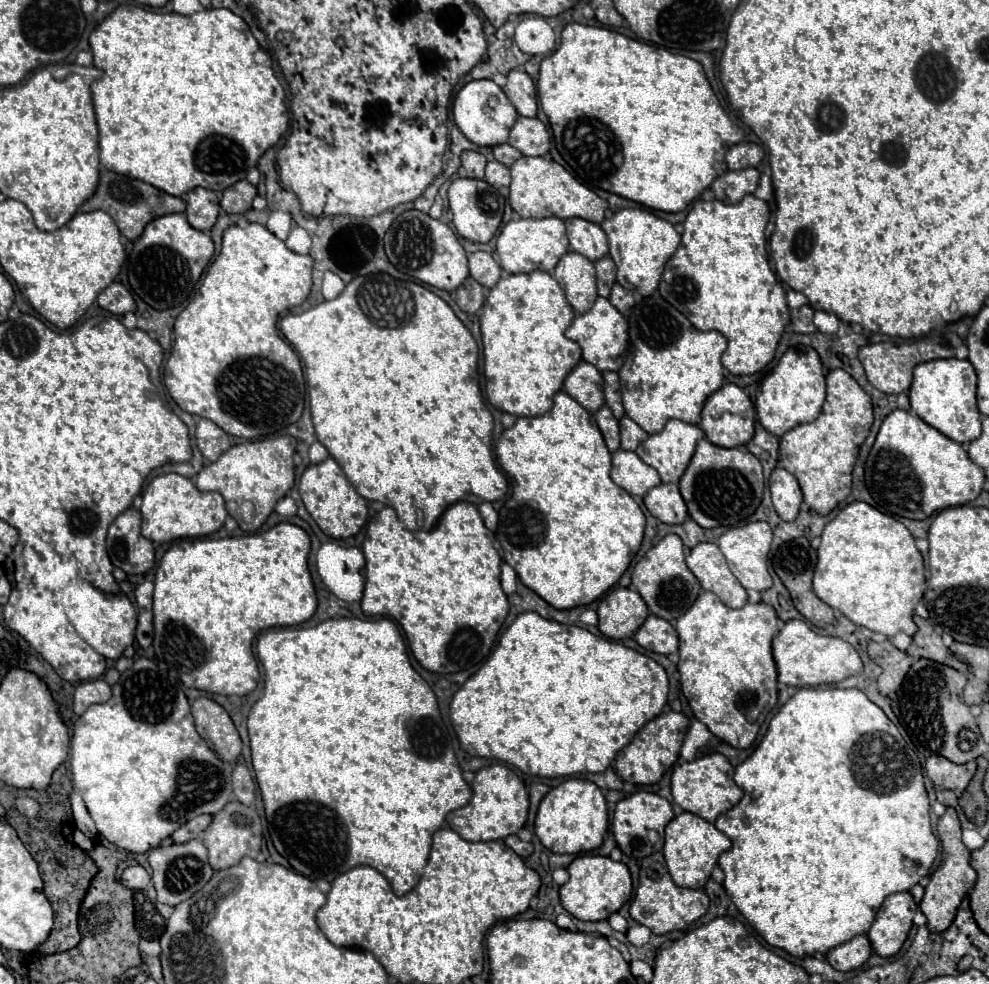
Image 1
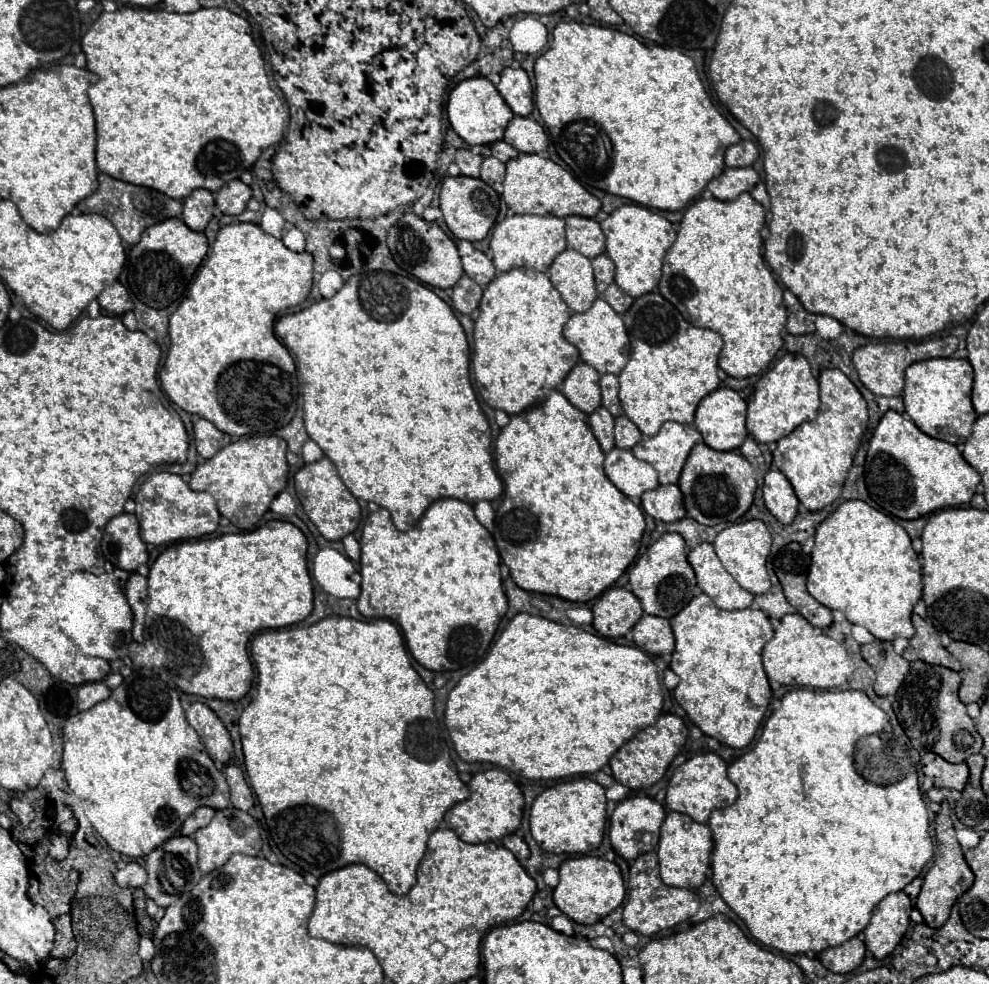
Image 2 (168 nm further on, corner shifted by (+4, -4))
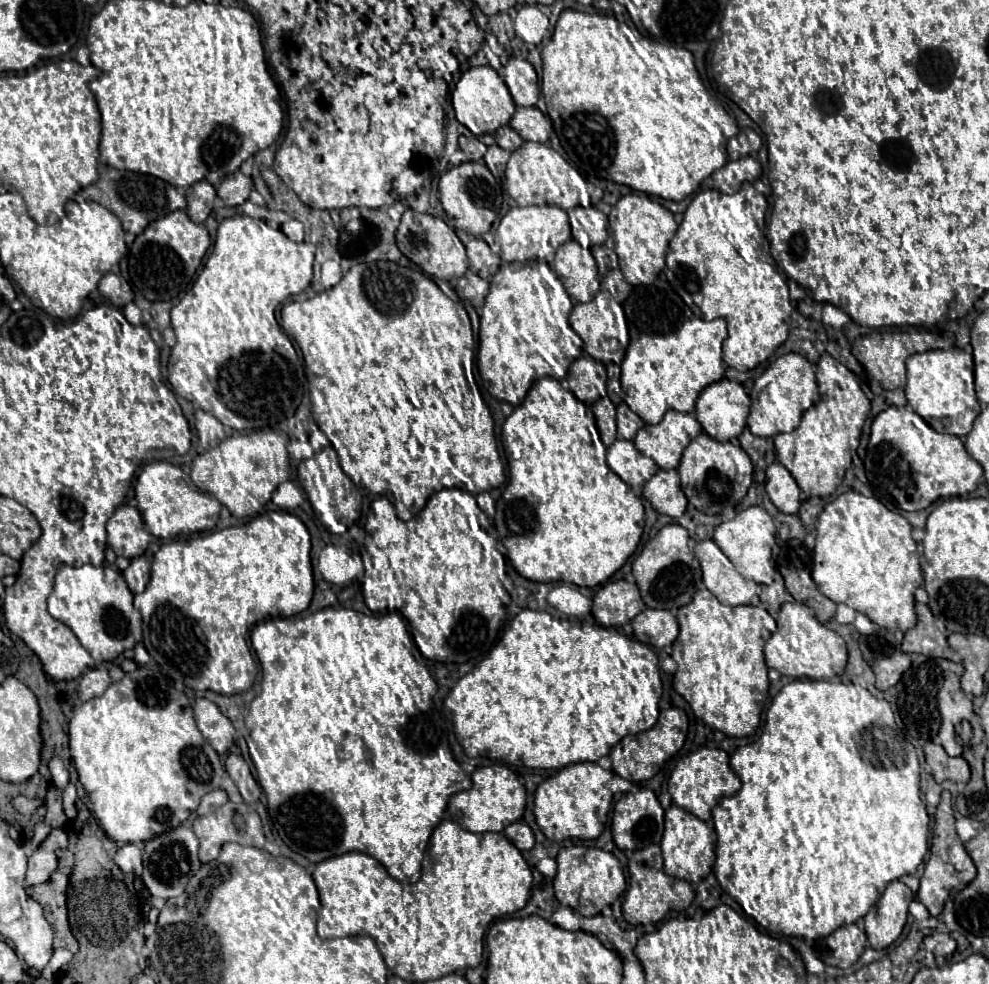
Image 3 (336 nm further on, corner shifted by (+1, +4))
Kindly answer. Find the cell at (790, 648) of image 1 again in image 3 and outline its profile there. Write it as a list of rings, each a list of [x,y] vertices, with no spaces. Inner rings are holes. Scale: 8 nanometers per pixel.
[[[783,603],[777,617],[777,633],[765,643],[765,663],[787,677],[833,679],[847,667],[847,645],[835,631],[819,623],[807,605]]]

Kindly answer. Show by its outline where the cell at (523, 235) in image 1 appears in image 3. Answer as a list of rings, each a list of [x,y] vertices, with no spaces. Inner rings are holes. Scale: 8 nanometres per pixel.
[[[553,205],[543,207],[513,207],[499,223],[497,241],[501,245],[501,261],[547,261],[553,263],[555,251],[571,239],[571,225],[569,217],[563,209]]]

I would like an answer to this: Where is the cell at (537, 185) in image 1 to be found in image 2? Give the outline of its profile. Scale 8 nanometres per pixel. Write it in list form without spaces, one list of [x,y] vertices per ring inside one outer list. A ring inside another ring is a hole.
[[[520,153],[506,163],[504,179],[504,201],[518,215],[580,215],[594,218],[601,210],[601,202],[590,194],[576,178],[558,163],[544,159],[536,153]]]

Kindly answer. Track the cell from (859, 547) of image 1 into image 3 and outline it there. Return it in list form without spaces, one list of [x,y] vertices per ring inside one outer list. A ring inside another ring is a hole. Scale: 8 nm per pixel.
[[[857,491],[841,493],[835,501],[827,503],[819,515],[817,545],[813,549],[811,577],[819,591],[835,603],[845,603],[855,611],[867,615],[875,625],[883,629],[901,629],[903,633],[915,627],[915,589],[923,585],[923,573],[919,567],[922,547],[911,537],[909,521],[896,511],[889,511],[873,497],[865,497]]]

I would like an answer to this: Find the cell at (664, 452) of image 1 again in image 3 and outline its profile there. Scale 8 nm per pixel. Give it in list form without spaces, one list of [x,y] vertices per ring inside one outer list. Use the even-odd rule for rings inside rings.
[[[669,409],[661,423],[645,425],[635,435],[635,447],[651,457],[659,469],[677,469],[685,447],[701,433],[699,421],[689,413]]]

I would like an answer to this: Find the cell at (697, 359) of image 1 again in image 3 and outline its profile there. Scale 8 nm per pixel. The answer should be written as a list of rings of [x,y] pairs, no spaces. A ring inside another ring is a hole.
[[[667,281],[635,287],[623,303],[623,311],[631,337],[621,363],[623,401],[649,425],[659,423],[669,409],[693,413],[699,393],[725,375],[722,360],[722,344],[727,337],[725,321],[695,317],[683,299],[673,299],[673,289]]]

